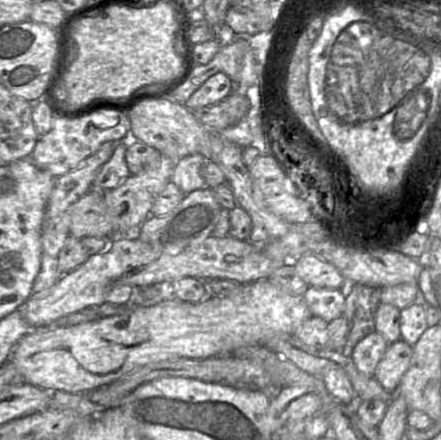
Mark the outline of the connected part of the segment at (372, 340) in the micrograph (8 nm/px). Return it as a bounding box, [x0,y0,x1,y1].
[350,330,388,377]

